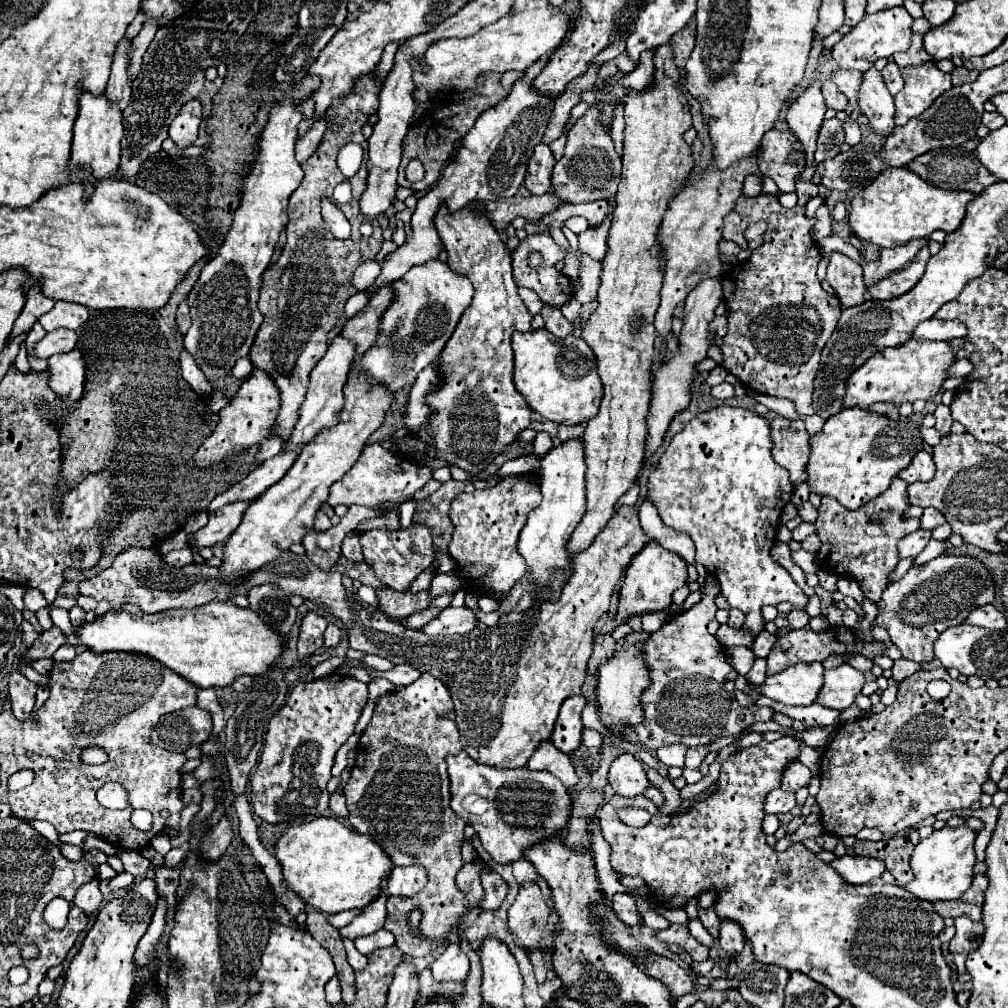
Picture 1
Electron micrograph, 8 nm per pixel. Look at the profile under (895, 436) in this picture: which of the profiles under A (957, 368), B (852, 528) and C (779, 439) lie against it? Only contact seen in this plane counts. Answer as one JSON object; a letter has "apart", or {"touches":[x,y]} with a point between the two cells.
{"A":"apart","B":{"touches":[863,503]},"C":{"touches":[808,459]}}

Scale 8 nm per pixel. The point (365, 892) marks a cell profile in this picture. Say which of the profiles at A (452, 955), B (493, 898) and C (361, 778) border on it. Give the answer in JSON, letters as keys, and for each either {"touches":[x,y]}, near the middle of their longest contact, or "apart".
{"A":"apart","B":"apart","C":{"touches":[373,840]}}

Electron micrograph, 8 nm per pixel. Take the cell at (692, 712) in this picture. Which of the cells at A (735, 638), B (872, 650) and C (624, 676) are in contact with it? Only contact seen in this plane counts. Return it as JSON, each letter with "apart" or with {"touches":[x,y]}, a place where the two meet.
{"A":{"touches":[720,643]},"B":"apart","C":{"touches":[645,689]}}

